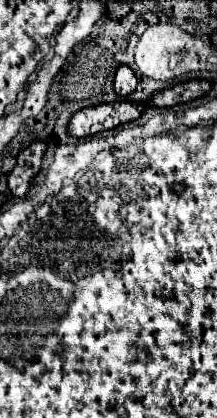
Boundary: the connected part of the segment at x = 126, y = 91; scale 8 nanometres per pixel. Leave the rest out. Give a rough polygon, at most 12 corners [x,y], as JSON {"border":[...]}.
{"border":[[121,65],[115,75],[115,93],[127,97],[137,89],[133,69]]}

